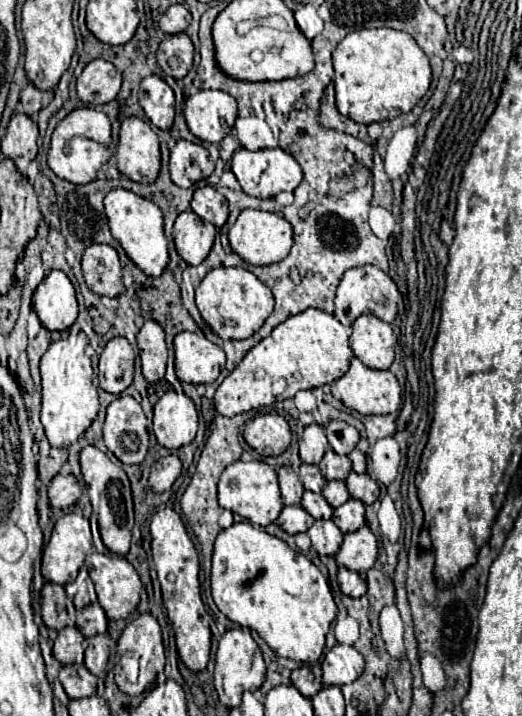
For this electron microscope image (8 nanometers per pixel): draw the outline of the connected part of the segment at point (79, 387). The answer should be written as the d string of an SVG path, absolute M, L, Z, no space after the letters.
M68 332L52 342L40 362L42 372L42 426L54 448L74 444L98 414L98 390L92 386L92 362L84 354L88 346L84 332Z

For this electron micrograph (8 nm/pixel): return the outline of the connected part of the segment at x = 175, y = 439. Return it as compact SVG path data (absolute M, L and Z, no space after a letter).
M168 390L154 406L154 436L168 450L190 444L196 436L198 412L194 402L182 392Z

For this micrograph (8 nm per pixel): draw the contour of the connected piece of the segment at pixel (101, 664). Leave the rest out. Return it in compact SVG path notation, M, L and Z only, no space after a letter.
M108 633L102 636L86 638L84 644L84 665L94 676L106 676L106 664L108 664L109 644L112 640Z

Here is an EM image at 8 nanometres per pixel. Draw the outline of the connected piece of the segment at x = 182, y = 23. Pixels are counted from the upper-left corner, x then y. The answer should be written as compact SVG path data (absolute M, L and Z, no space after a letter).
M174 4L170 6L164 16L160 18L158 26L166 32L166 34L178 34L178 32L184 32L186 26L192 22L192 16L188 12L188 8L184 4Z

